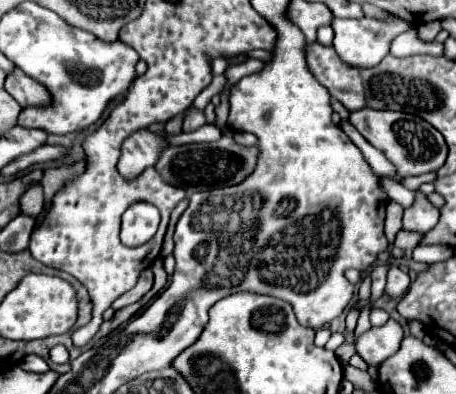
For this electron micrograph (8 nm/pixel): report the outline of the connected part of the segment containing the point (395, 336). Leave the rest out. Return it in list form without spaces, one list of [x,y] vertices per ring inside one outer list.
[[[390,318],[384,326],[372,326],[368,332],[364,332],[356,342],[356,352],[368,364],[376,366],[400,348],[402,336],[402,326]]]

